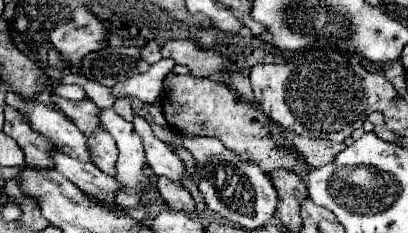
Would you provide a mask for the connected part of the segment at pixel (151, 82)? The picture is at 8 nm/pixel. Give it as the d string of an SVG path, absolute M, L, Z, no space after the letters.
M163 58L157 64L153 64L149 72L137 74L125 80L125 84L113 86L113 92L117 96L136 96L144 103L153 104L162 93L163 78L173 70L173 66L175 62L171 58Z

